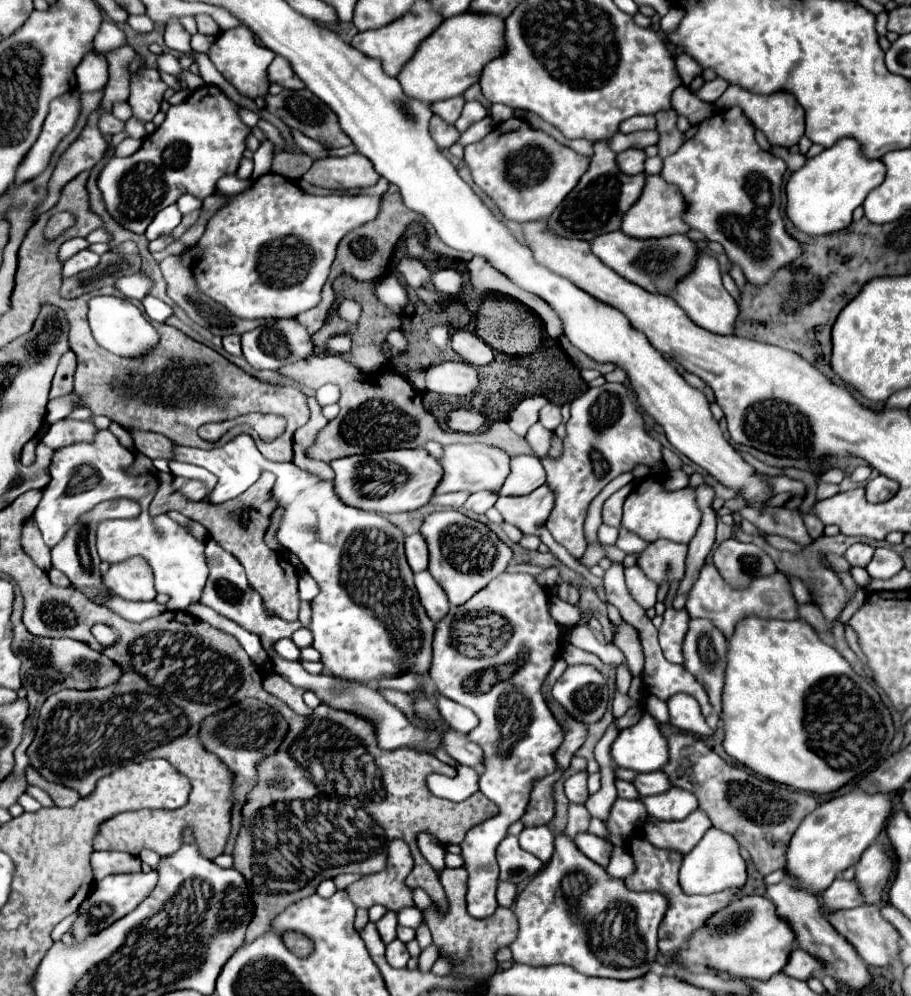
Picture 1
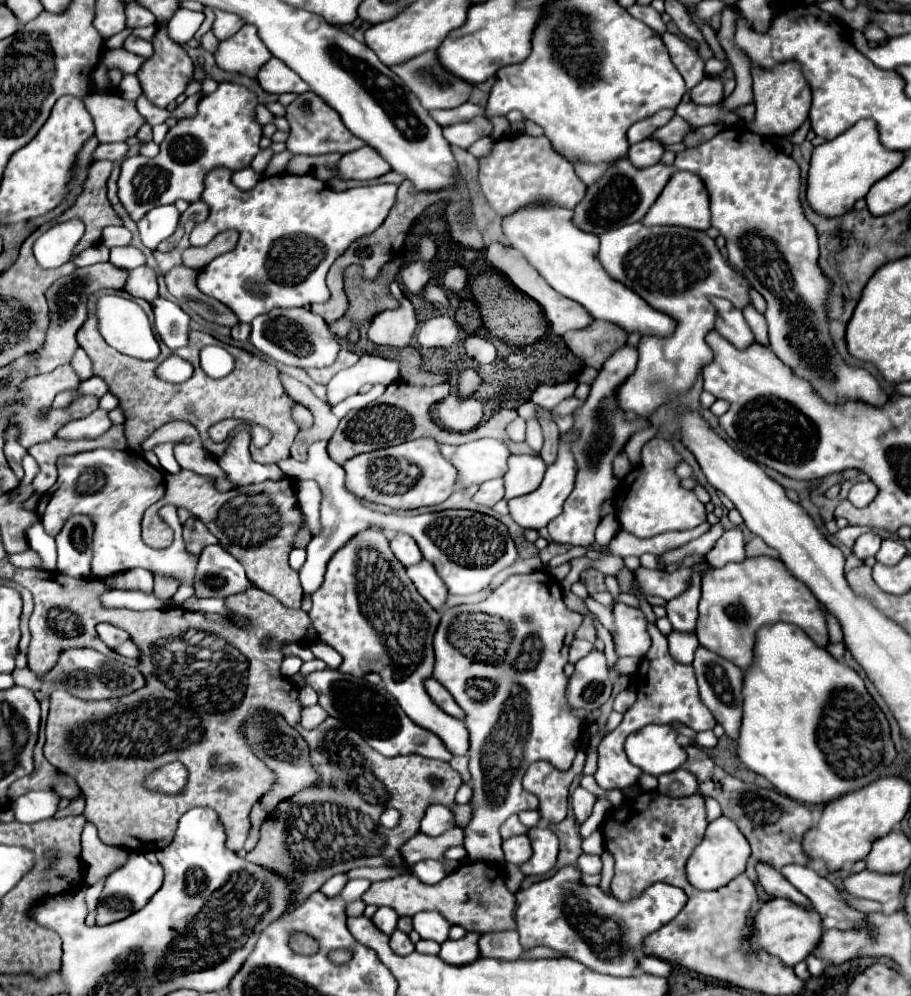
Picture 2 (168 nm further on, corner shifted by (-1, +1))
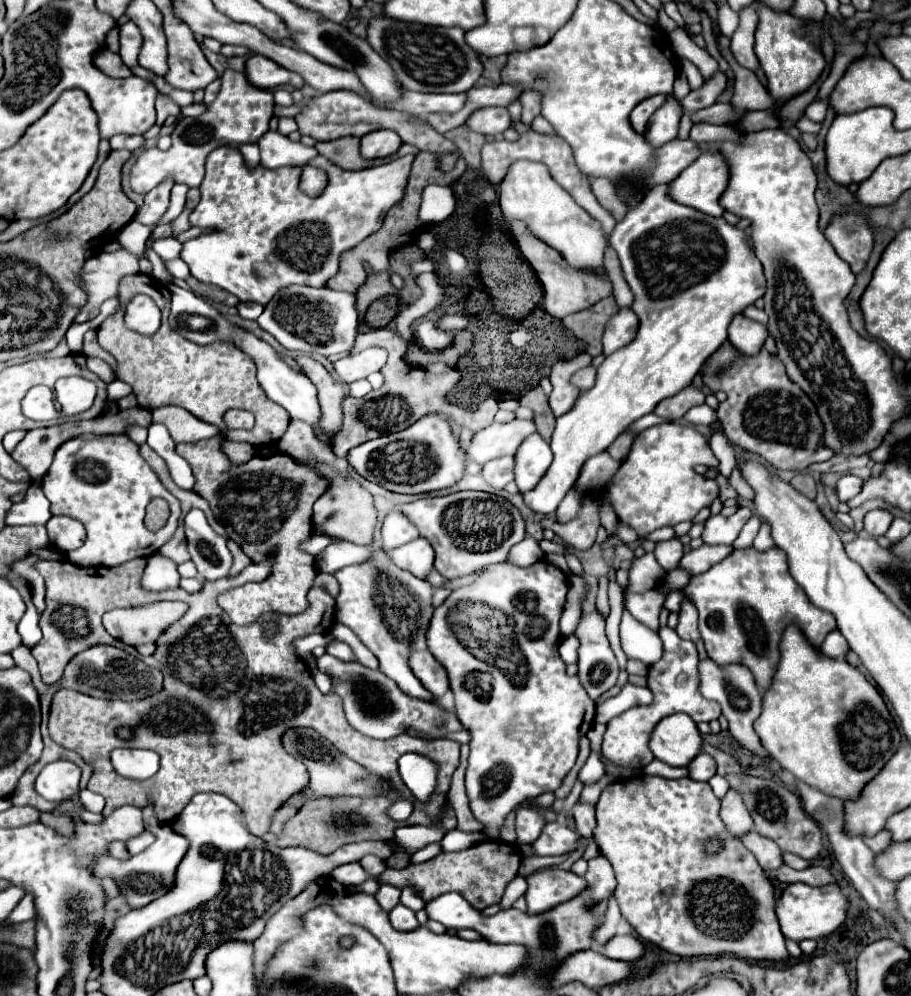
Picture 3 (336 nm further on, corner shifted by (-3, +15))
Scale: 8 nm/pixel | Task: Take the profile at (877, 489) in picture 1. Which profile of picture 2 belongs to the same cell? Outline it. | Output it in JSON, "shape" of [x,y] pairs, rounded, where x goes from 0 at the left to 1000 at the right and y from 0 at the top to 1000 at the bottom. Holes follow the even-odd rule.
{"shape":[[[953,481],[953,483],[937,485],[937,489],[935,489],[933,495],[931,495],[931,501],[933,501],[940,509],[951,509],[962,497],[964,497],[964,489]]]}

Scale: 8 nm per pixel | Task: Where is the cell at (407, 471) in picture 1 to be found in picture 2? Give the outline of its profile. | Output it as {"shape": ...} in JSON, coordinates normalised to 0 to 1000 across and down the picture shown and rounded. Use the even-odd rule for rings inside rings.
{"shape":[[[476,441],[446,443],[435,449],[397,455],[382,461],[378,467],[380,491],[393,501],[417,505],[428,511],[459,511],[465,507],[481,507],[494,499],[501,485],[501,471],[490,463]]]}

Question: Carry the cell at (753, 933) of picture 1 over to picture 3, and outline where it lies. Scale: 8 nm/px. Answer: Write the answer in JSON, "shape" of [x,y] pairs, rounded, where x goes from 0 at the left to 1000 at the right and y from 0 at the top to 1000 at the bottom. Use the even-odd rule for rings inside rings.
{"shape":[[[869,887],[865,889],[865,893],[861,893],[856,907],[852,911],[852,919],[856,923],[861,941],[880,945],[880,943],[907,941],[913,935],[918,935],[929,923],[929,913],[931,913],[931,903],[918,887],[902,889],[902,891],[891,891],[885,887]]]}

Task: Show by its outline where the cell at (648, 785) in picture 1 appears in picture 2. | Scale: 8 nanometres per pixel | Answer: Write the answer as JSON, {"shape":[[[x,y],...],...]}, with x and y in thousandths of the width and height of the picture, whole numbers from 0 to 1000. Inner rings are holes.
{"shape":[[[751,772],[722,780],[722,794],[733,800],[755,800],[764,796],[764,782]]]}

